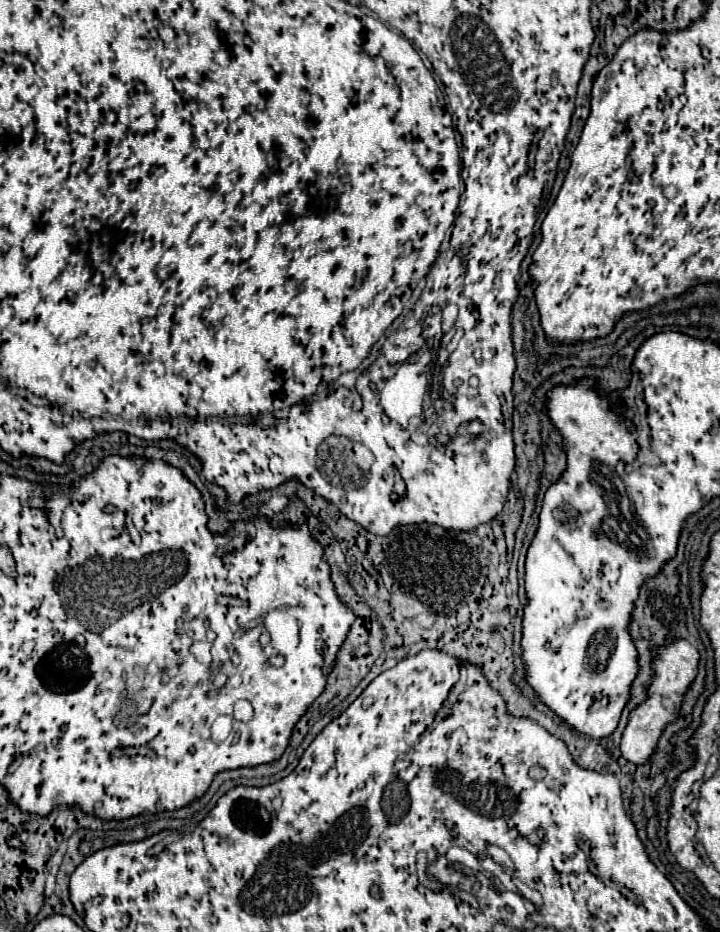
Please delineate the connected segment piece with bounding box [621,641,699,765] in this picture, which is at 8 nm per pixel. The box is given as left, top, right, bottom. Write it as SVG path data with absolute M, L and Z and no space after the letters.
M673 641L665 647L659 647L657 653L659 655L653 665L655 677L653 677L653 685L649 687L649 699L631 713L629 723L621 737L621 755L627 761L639 763L639 765L649 763L651 755L657 751L657 741L659 741L663 729L679 717L683 697L689 691L689 687L695 681L697 671L699 671L699 653L687 641Z

